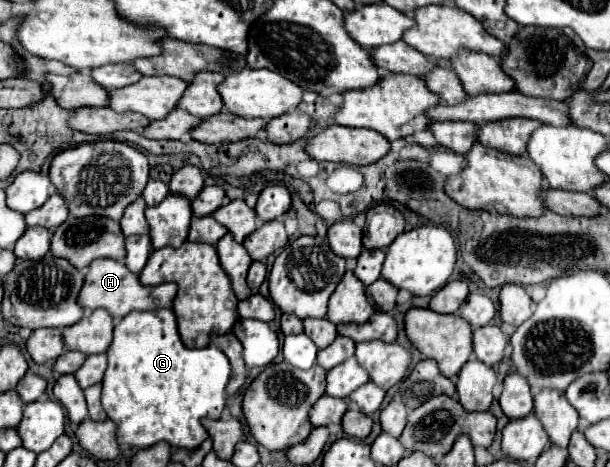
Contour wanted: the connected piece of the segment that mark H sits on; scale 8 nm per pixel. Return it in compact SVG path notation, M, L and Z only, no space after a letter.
M100 258L88 266L88 274L84 276L84 286L78 294L78 304L88 310L104 308L112 318L124 318L132 310L156 310L170 308L176 296L176 284L160 284L160 286L144 286L138 276L132 274L122 262Z

